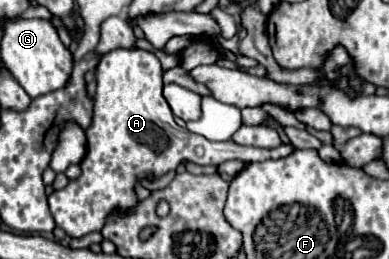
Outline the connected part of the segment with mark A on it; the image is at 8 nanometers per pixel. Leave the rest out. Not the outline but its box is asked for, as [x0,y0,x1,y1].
[48,47,294,237]

